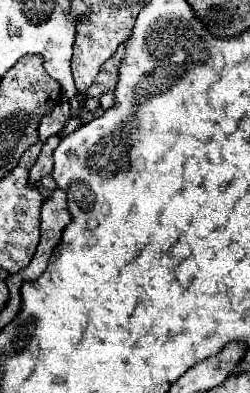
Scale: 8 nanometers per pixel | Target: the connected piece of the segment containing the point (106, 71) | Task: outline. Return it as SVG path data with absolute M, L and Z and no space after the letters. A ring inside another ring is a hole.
M124 43L118 47L118 51L102 65L98 77L94 79L94 83L88 87L88 91L84 93L86 99L90 97L102 97L104 93L112 91L116 87L116 81L118 81L118 65L124 57Z

